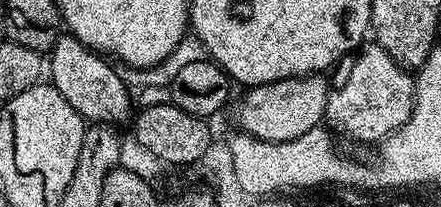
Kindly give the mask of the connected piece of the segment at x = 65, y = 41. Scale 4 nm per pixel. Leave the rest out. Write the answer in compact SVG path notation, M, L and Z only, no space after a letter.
M70 34L60 35L59 41L51 47L49 53L51 59L50 83L55 89L77 110L84 121L95 124L120 126L132 119L133 116L133 92L117 74L117 70L100 53L86 48L83 43Z

